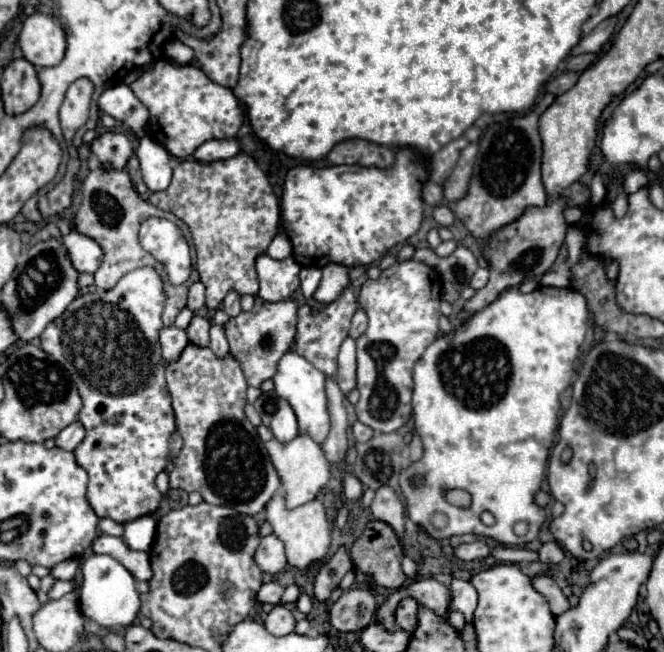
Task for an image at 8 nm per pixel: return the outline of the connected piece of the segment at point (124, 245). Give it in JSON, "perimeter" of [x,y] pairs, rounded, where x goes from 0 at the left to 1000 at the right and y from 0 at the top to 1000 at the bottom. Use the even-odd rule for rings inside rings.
{"perimeter":[[[148,258],[130,270],[130,276],[123,279],[123,310],[120,310],[120,322],[114,328],[114,337],[111,337],[111,350],[114,350],[114,356],[145,368],[157,387],[157,399],[154,399],[148,417],[142,420],[142,439],[145,442],[163,445],[163,442],[175,439],[175,433],[187,420],[193,420],[205,411],[214,411],[214,408],[232,408],[235,405],[235,399],[226,390],[217,390],[217,383],[208,371],[211,344],[229,331],[259,337],[274,353],[280,368],[289,371],[283,347],[271,334],[265,334],[259,325],[248,325],[229,316],[226,310],[214,307],[208,301],[208,294],[199,288],[199,279],[187,261],[163,264],[157,258]]]}

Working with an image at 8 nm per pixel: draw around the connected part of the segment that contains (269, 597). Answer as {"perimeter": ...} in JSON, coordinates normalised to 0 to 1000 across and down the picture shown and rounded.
{"perimeter":[[[401,893],[401,896],[395,896],[386,920],[389,920],[389,926],[401,926],[401,923],[422,926],[425,908],[428,908],[428,902],[419,893]]]}

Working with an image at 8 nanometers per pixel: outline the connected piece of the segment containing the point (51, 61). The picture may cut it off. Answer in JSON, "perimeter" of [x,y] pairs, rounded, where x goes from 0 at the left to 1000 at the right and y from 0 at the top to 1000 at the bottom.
{"perimeter":[[[60,18],[36,31],[27,67],[36,89],[51,101],[84,101],[99,80],[96,46],[78,25]]]}

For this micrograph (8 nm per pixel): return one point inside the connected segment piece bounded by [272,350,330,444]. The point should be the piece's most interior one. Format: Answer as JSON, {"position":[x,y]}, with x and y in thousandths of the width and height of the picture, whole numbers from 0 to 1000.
{"position":[449,584]}

